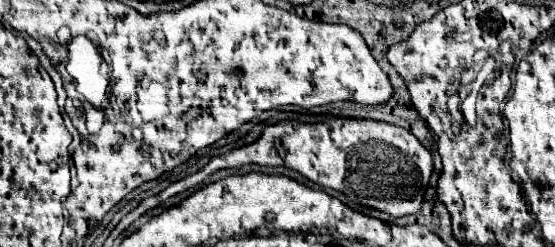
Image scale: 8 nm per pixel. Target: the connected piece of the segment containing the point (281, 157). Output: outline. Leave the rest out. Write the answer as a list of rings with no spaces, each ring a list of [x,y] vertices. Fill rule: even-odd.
[[[330,118],[330,124],[306,124],[298,120],[282,120],[274,126],[266,126],[256,142],[216,156],[196,174],[172,182],[158,194],[158,198],[166,202],[174,194],[188,190],[194,184],[202,184],[220,168],[240,168],[244,164],[288,166],[324,188],[344,192],[352,202],[392,214],[394,218],[416,214],[420,210],[424,190],[428,188],[428,180],[434,170],[430,150],[424,148],[410,130],[388,122]]]

